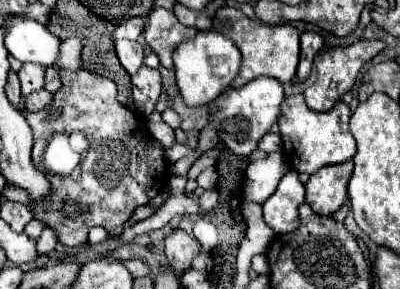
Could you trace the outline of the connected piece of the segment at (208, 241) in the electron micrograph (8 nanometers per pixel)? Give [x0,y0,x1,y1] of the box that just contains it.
[193,219,219,251]

